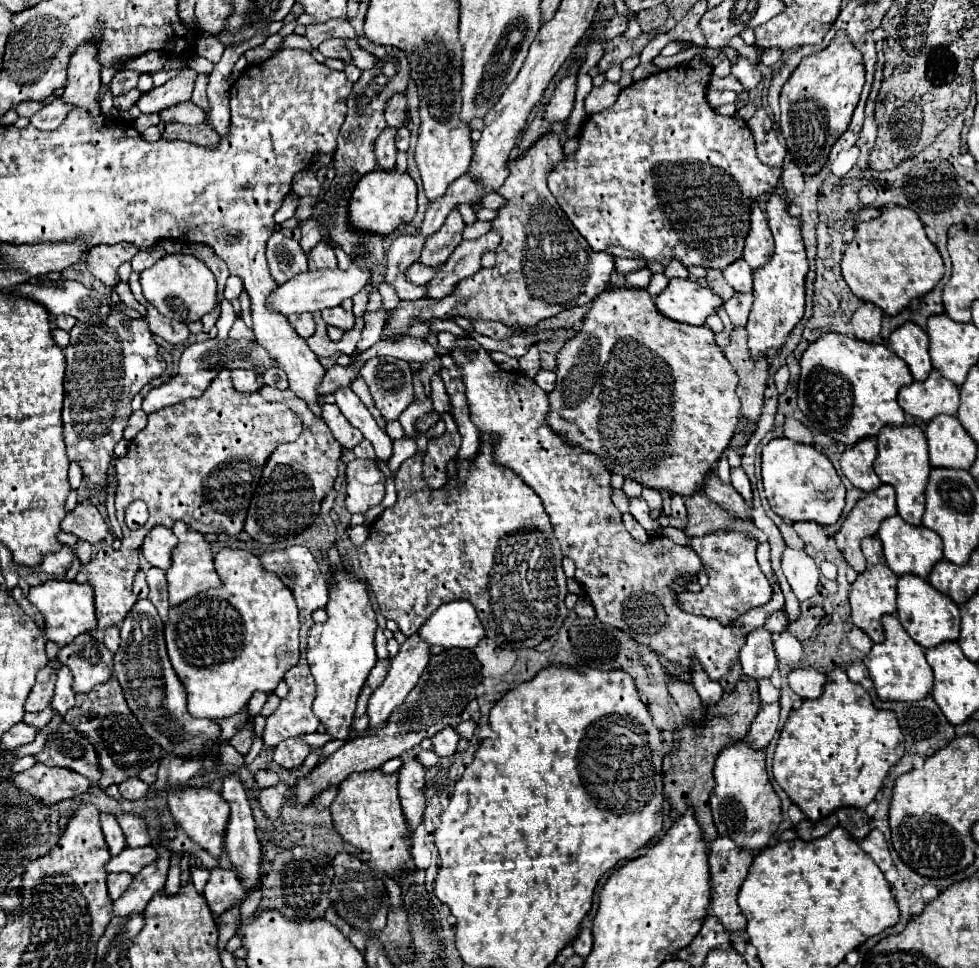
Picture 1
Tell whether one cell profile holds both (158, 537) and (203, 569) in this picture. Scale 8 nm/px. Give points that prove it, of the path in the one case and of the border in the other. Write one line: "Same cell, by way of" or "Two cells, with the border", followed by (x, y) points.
Two cells, with the border (166, 571), (172, 566), (172, 553), (175, 549), (175, 546), (178, 544), (178, 538), (175, 536), (175, 534), (173, 534), (172, 529)

